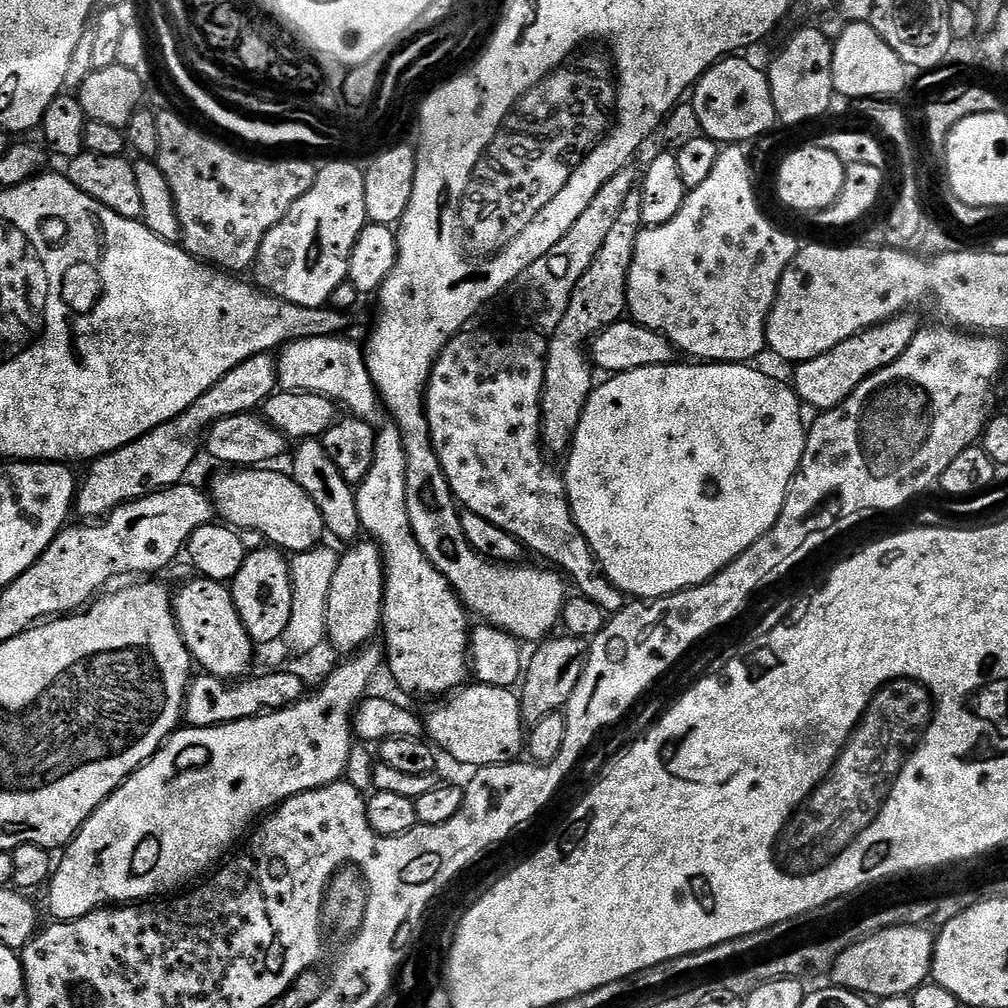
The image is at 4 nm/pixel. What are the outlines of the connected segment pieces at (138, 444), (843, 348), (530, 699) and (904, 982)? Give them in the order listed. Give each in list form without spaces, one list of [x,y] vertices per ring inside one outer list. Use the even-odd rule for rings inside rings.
[[[265,354],[262,356],[255,356],[250,358],[246,362],[242,362],[234,370],[230,370],[230,374],[226,374],[226,378],[222,378],[214,386],[210,386],[210,390],[206,390],[206,394],[202,394],[202,398],[198,398],[198,402],[194,402],[194,406],[190,406],[184,411],[178,418],[174,418],[170,422],[166,422],[162,426],[158,426],[154,430],[150,430],[142,438],[138,438],[134,442],[130,442],[126,446],[122,446],[116,452],[112,452],[109,456],[101,456],[98,460],[91,461],[90,467],[92,468],[88,472],[88,477],[81,479],[78,484],[78,491],[76,494],[76,499],[74,501],[74,512],[75,515],[80,515],[80,518],[103,518],[108,515],[108,513],[113,512],[115,508],[120,504],[129,504],[132,500],[140,500],[144,496],[149,496],[151,492],[161,492],[164,488],[174,488],[177,484],[181,483],[185,479],[184,476],[192,468],[192,463],[196,460],[196,443],[201,443],[202,437],[207,433],[208,429],[216,424],[222,418],[234,418],[235,416],[246,416],[255,413],[257,409],[263,405],[264,401],[272,395],[273,392],[277,391],[277,361],[273,359],[271,355]]]
[[[901,314],[892,317],[891,320],[885,320],[882,324],[876,324],[872,328],[867,328],[859,336],[846,338],[846,342],[838,342],[826,354],[818,358],[799,361],[795,365],[796,373],[790,379],[791,387],[794,389],[796,397],[799,398],[801,405],[816,408],[817,413],[828,412],[832,408],[838,407],[870,374],[890,366],[910,346],[912,339],[916,337],[918,323],[912,314]]]
[[[569,634],[561,635],[537,643],[536,653],[527,657],[518,688],[520,713],[525,725],[537,724],[542,718],[567,709],[570,694],[574,694],[574,686],[578,686],[578,678],[582,678],[584,663],[588,661],[589,641]]]
[[[898,926],[887,928],[881,932],[875,932],[873,936],[867,936],[864,940],[853,942],[839,958],[832,964],[830,973],[831,983],[838,988],[848,988],[852,992],[858,992],[865,998],[873,998],[877,1001],[889,1000],[895,996],[911,997],[918,986],[929,983],[932,974],[932,955],[936,949],[933,933],[927,927]]]

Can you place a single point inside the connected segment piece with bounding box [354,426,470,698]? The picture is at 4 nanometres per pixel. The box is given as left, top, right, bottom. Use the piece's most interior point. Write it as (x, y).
(426, 633)

